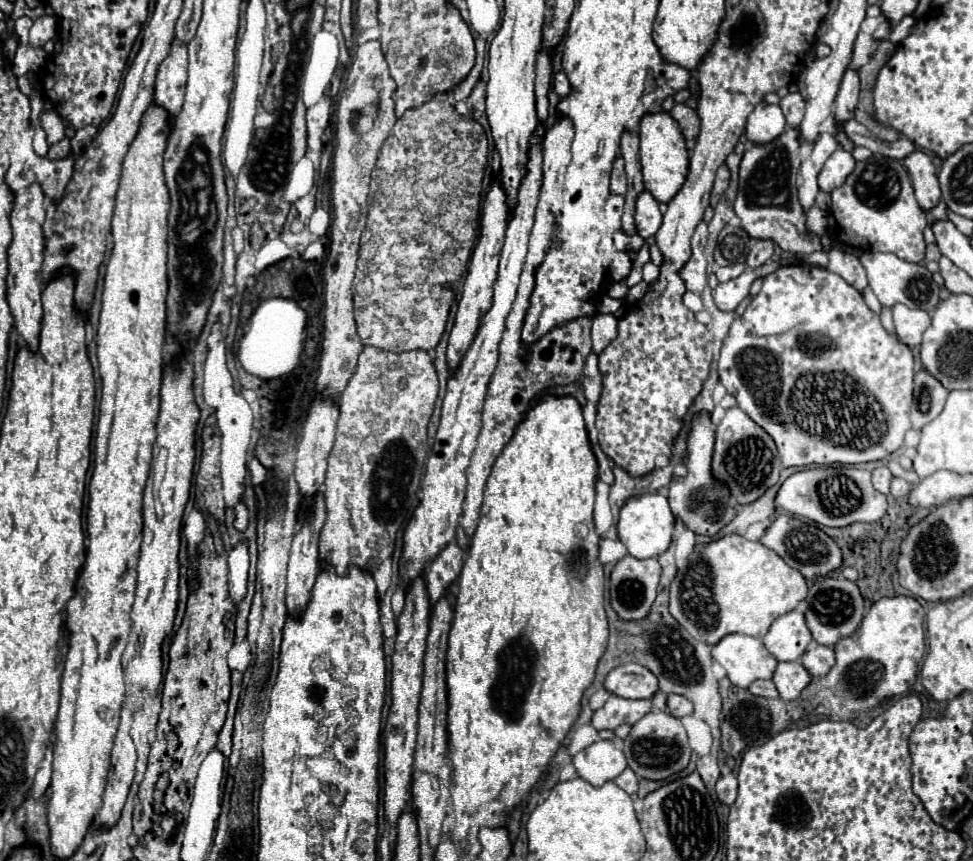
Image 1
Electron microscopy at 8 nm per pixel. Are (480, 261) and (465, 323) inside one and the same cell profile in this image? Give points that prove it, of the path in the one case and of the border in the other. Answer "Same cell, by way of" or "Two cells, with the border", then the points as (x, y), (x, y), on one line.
Same cell, by way of (471, 300), (468, 324)

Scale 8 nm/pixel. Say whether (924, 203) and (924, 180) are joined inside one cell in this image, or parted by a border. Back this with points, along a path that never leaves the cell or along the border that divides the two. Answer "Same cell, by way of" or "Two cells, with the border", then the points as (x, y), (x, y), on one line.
Same cell, by way of (922, 191)

